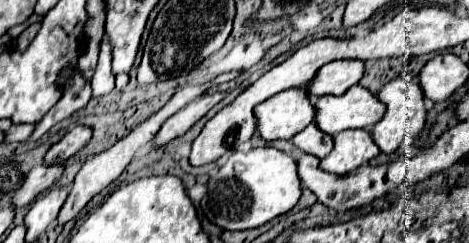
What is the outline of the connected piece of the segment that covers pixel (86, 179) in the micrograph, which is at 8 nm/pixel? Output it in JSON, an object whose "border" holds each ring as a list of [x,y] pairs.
{"border":[[[207,84],[207,86],[187,86],[187,88],[177,90],[175,96],[173,96],[159,112],[155,112],[151,118],[147,118],[143,124],[139,124],[135,130],[131,130],[131,132],[129,132],[125,138],[121,138],[115,146],[111,146],[109,150],[105,150],[105,152],[101,152],[101,154],[89,156],[87,162],[83,164],[83,168],[77,172],[75,182],[73,182],[73,188],[71,188],[71,192],[69,192],[69,196],[67,196],[67,200],[65,200],[63,208],[61,208],[61,212],[59,212],[59,216],[57,216],[59,226],[63,226],[63,224],[67,224],[69,220],[73,220],[73,218],[87,206],[87,202],[89,202],[93,196],[97,196],[105,186],[109,186],[113,180],[117,180],[117,178],[121,176],[121,172],[129,166],[133,154],[135,154],[141,146],[145,146],[147,142],[151,142],[151,138],[159,132],[161,124],[163,124],[169,116],[173,116],[177,110],[181,110],[187,102],[191,102],[193,98],[197,98],[199,94],[203,94],[203,90],[207,90],[209,86],[211,86],[211,84]]]}

